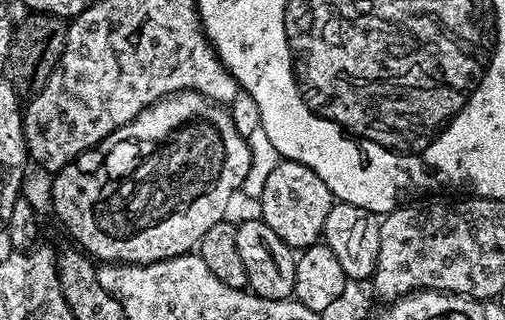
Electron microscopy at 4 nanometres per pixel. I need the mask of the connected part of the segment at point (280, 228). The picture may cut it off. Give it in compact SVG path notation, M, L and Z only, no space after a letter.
M282 159L268 176L260 198L262 202L263 221L268 229L273 229L280 241L287 243L291 249L305 249L323 238L324 221L336 202L334 195L316 177L311 167L300 165L291 159Z

